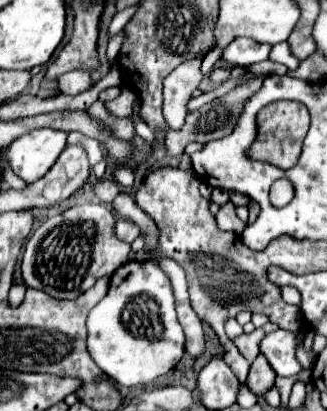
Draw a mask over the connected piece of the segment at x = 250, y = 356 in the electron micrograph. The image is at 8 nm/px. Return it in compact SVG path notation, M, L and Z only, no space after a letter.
M267 323L267 325L259 327L259 329L255 329L253 333L243 333L243 335L239 335L239 337L235 337L233 343L235 343L235 347L239 349L239 353L241 353L249 363L253 363L253 359L259 355L259 343L261 343L261 339L263 339L269 331L273 331L273 329L277 329L277 327L275 327L273 323Z

